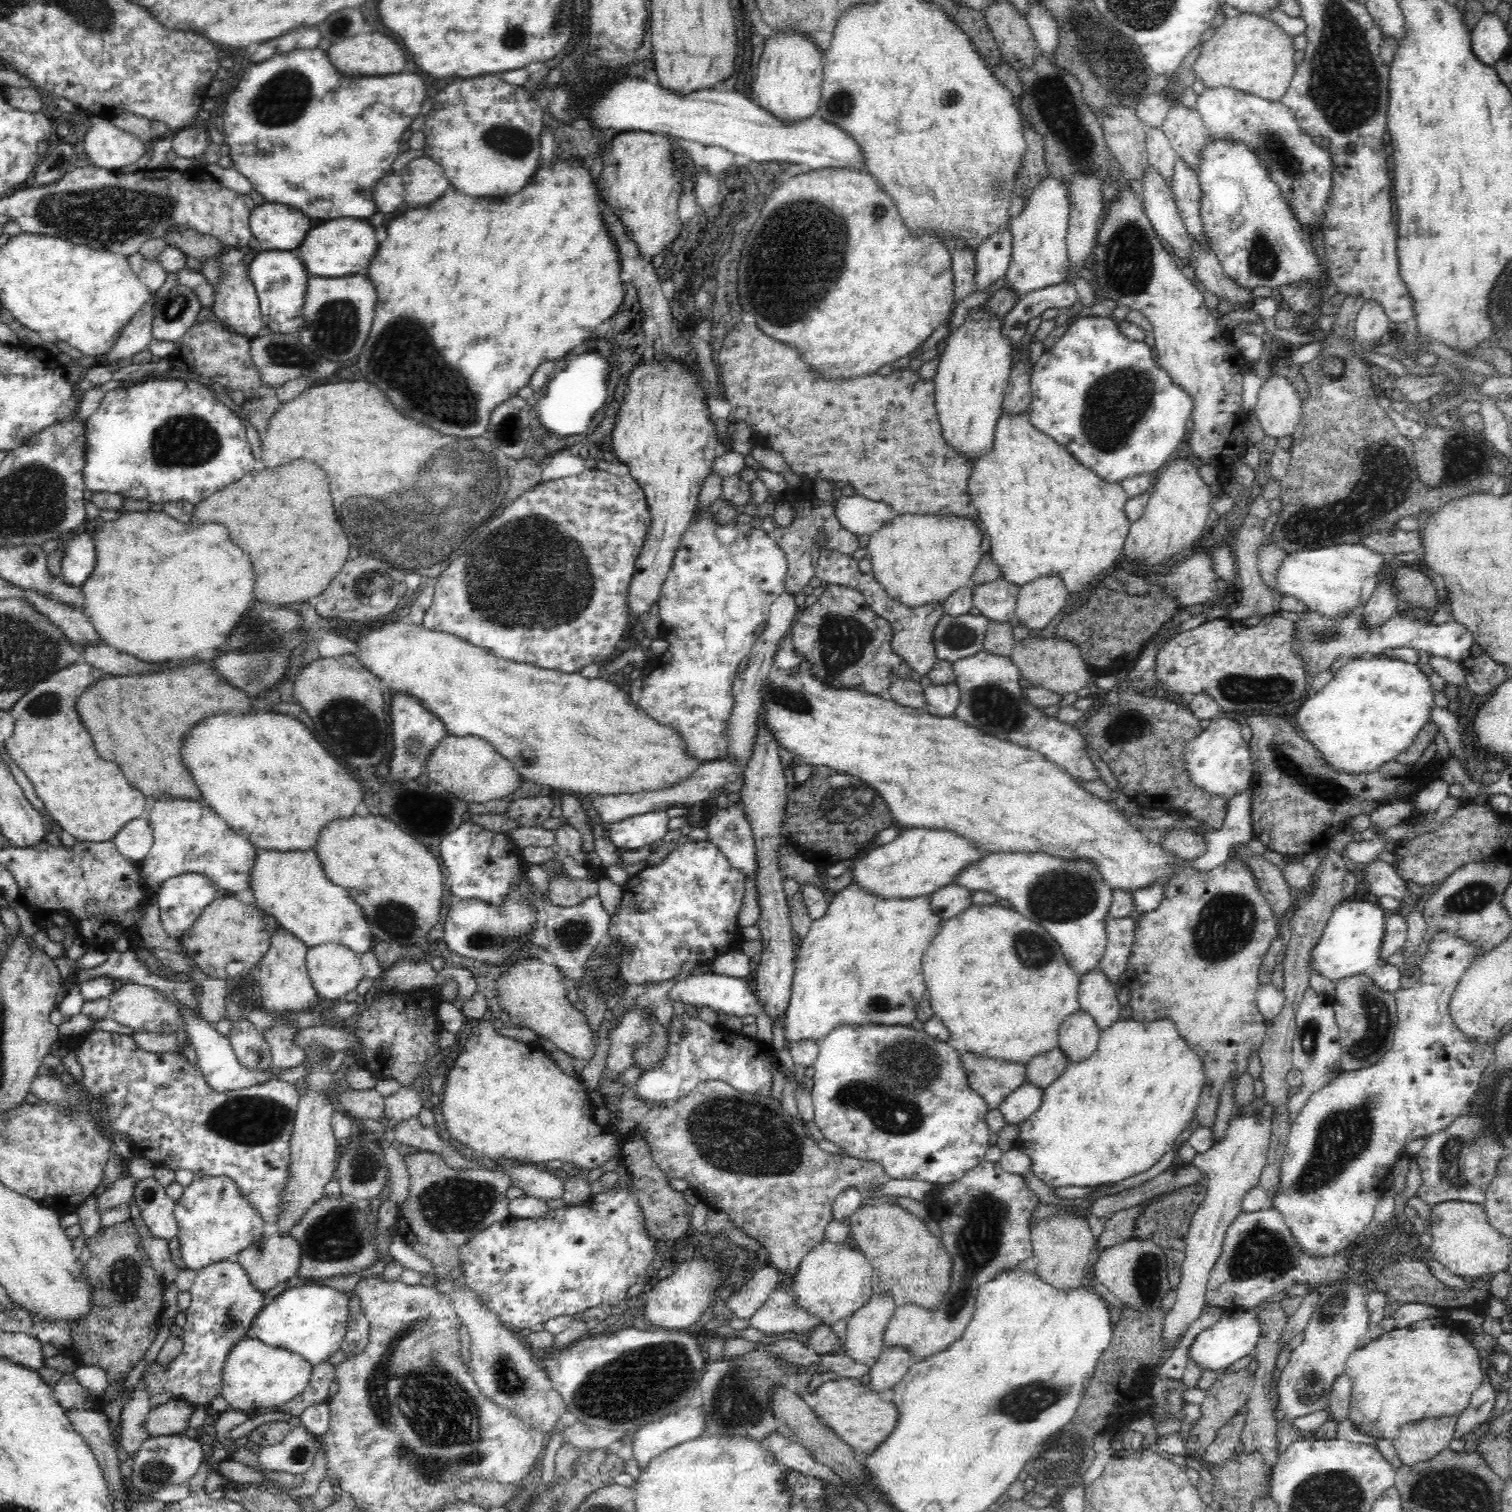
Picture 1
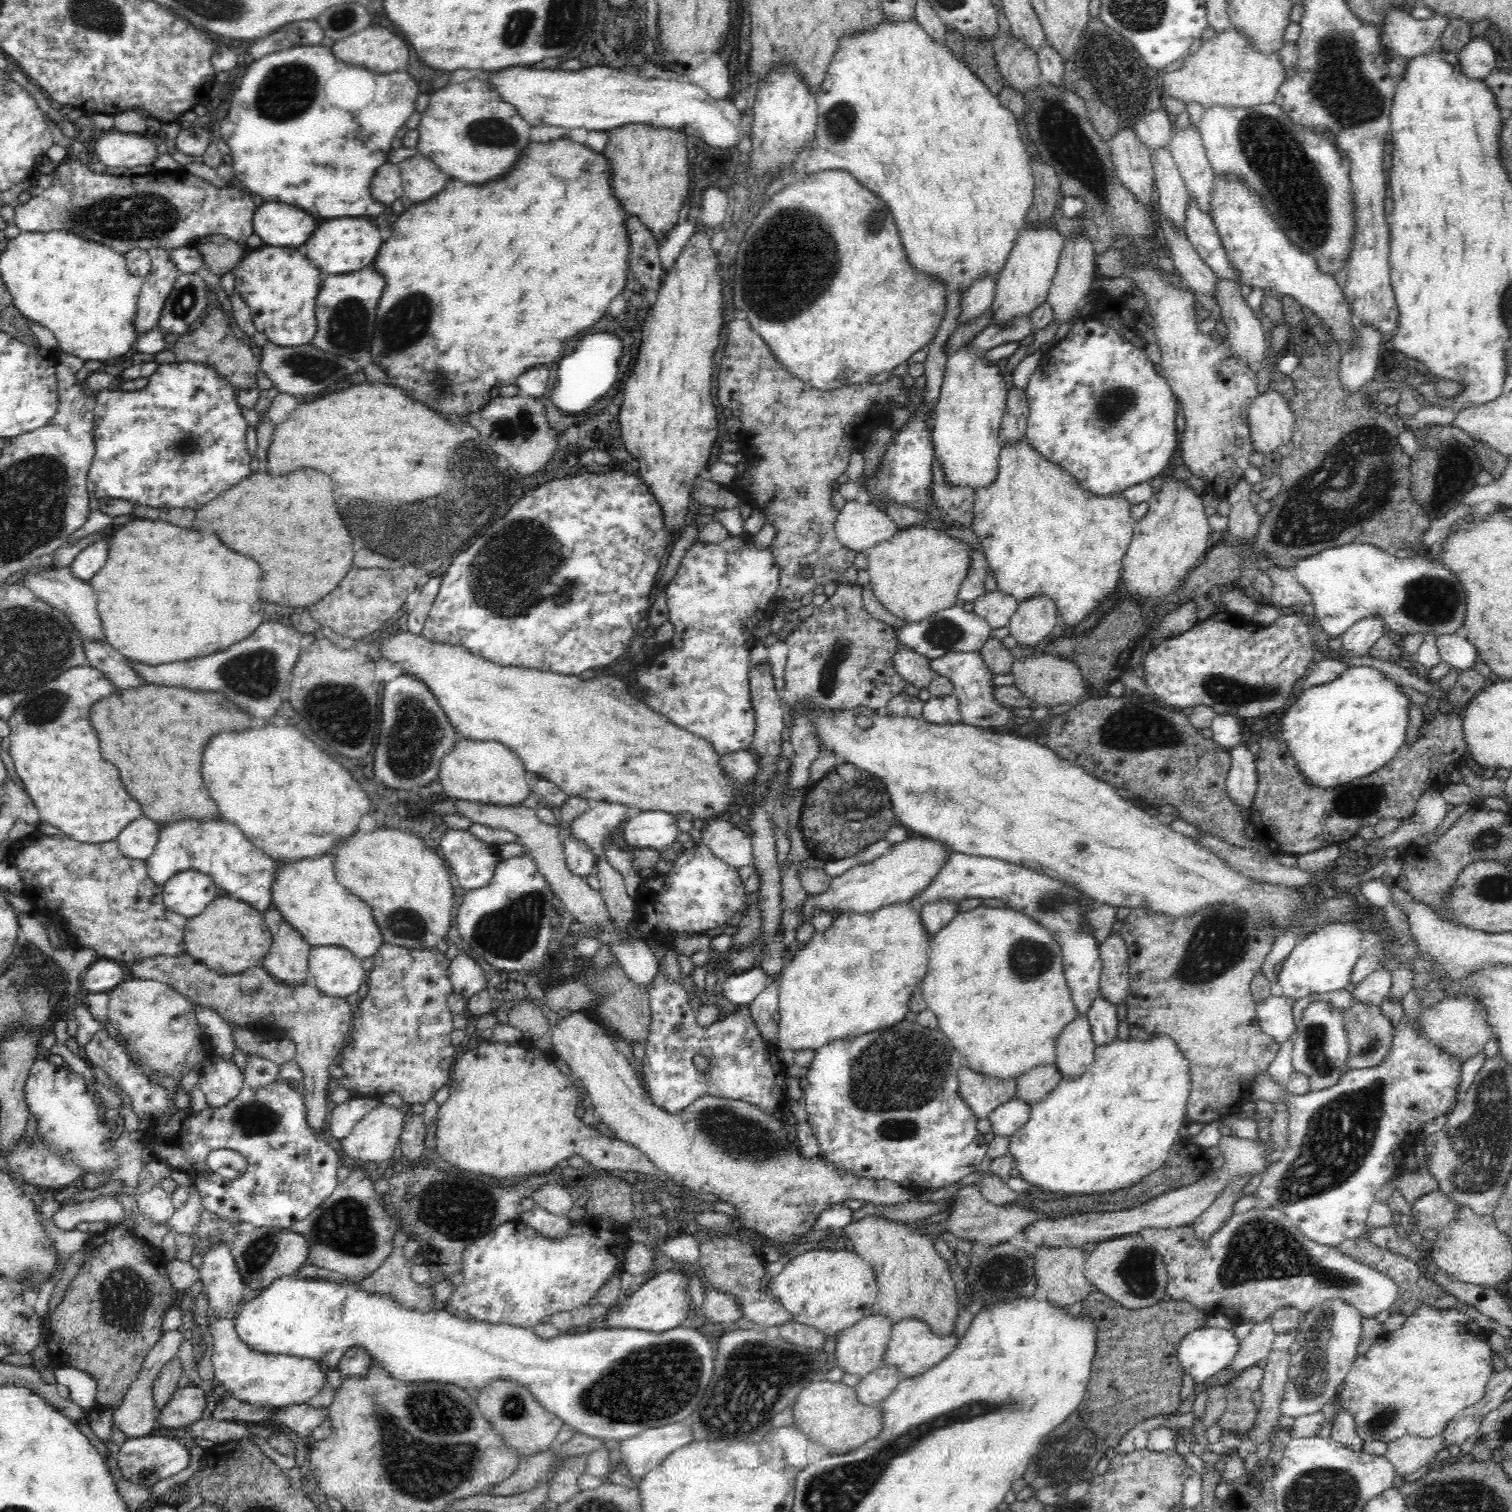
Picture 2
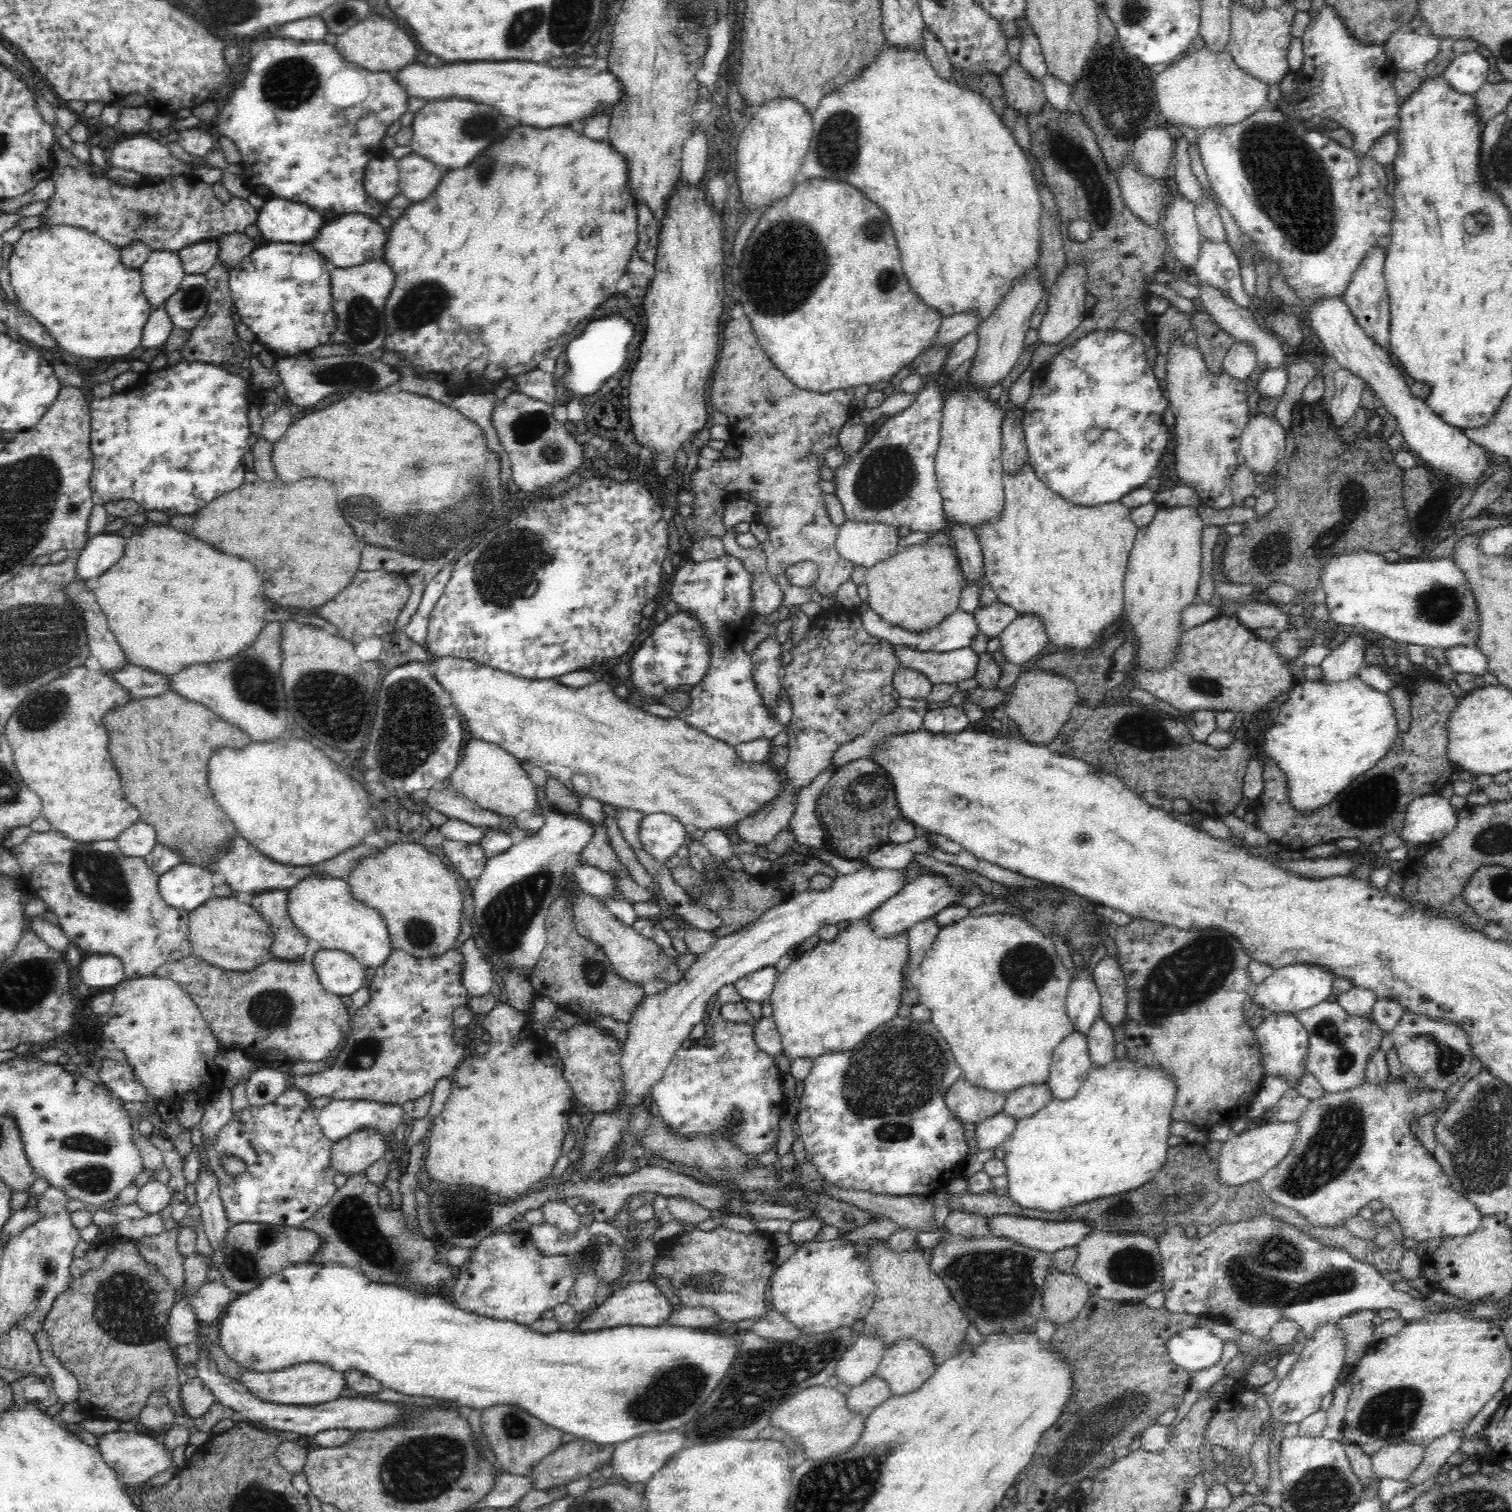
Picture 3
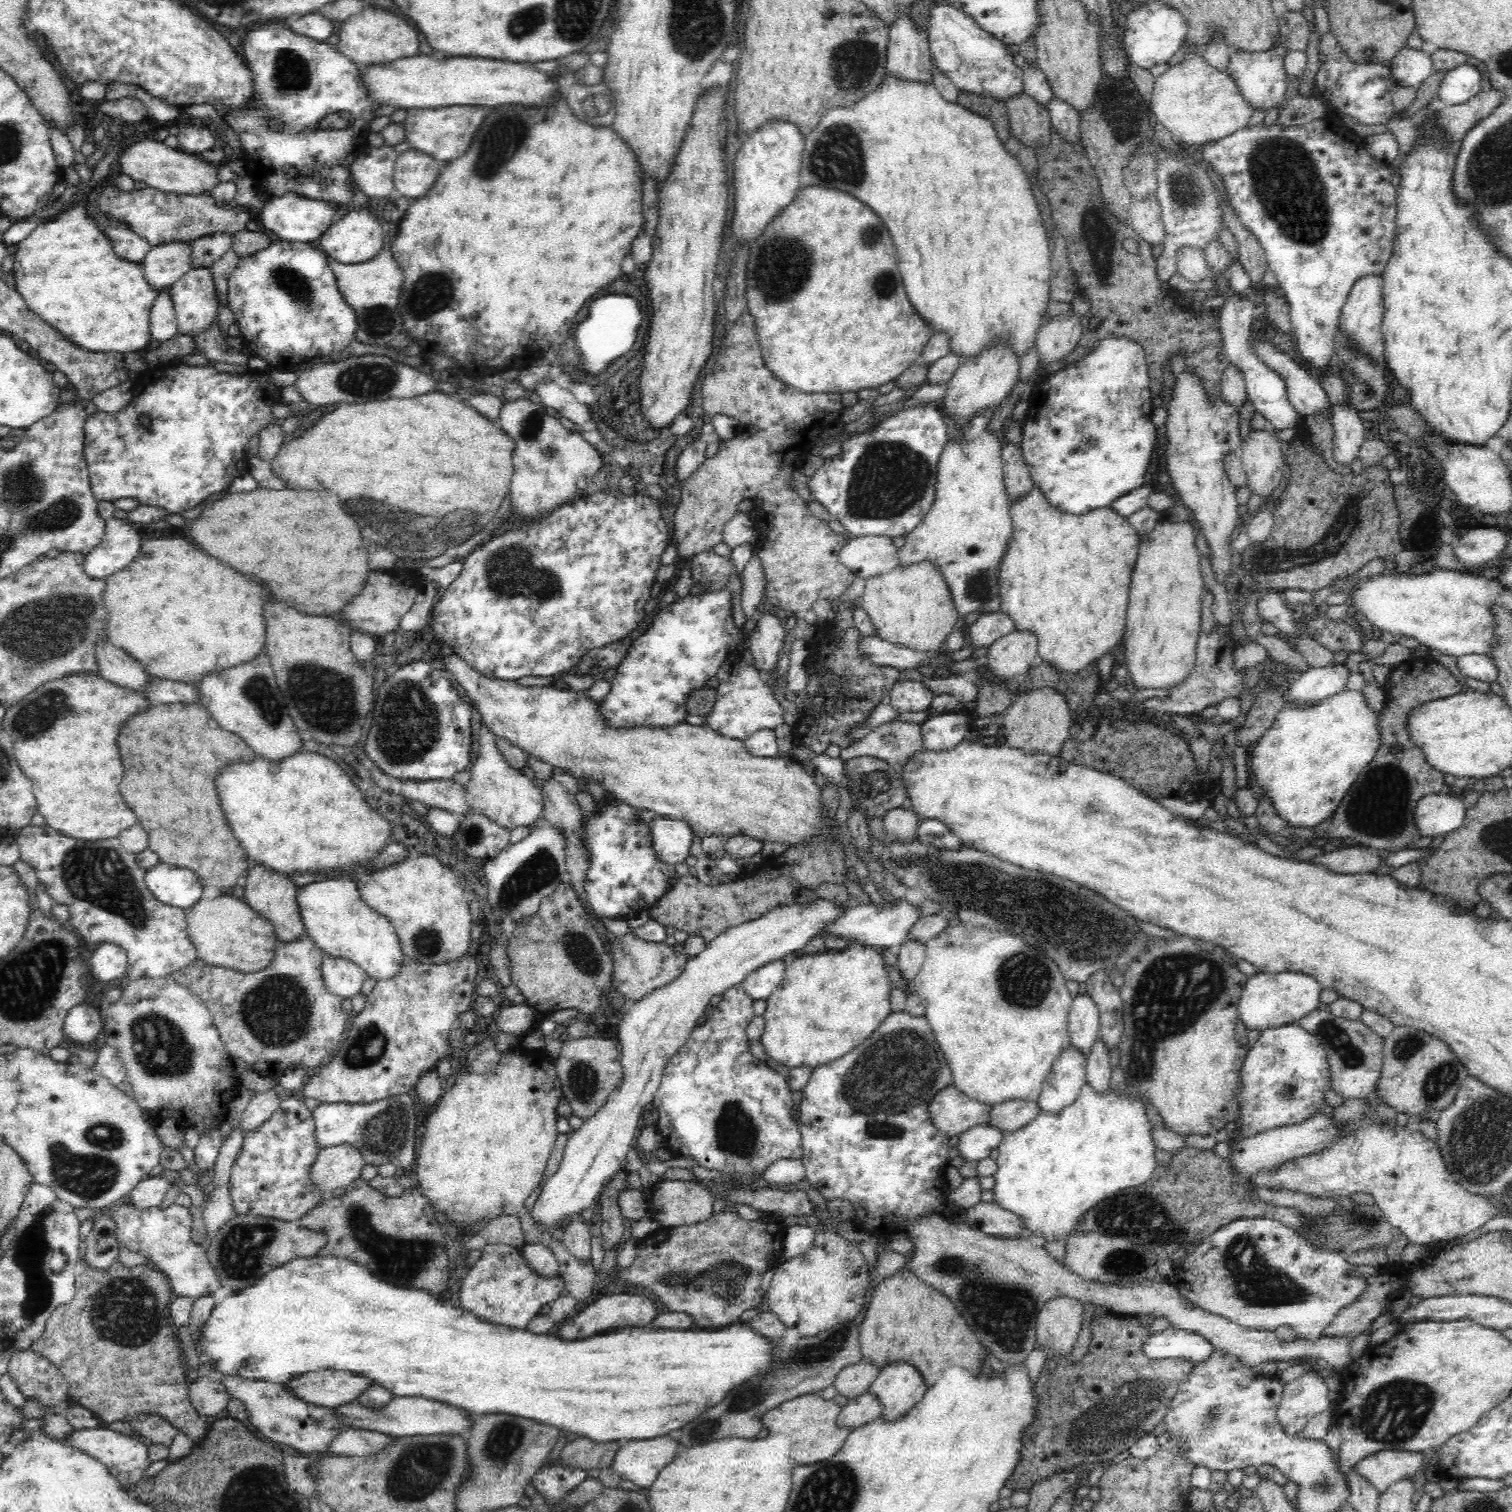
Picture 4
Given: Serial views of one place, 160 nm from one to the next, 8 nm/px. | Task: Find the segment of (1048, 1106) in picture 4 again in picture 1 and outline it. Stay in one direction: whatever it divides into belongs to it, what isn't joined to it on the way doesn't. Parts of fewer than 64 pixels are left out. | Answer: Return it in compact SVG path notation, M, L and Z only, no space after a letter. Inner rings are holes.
M1080 1008L1062 1023L1057 1044L1069 1063L1086 1062L1092 1058L1099 1036L1092 1016Z

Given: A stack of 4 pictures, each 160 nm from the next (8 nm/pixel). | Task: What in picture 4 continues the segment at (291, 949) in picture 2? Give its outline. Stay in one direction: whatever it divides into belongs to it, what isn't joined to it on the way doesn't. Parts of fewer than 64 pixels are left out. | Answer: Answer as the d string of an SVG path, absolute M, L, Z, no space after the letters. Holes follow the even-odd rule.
M253 862L249 866L244 888L245 898L243 900L274 925L279 945L300 938L300 934L303 934L305 930L297 906L297 892L300 888L293 884L288 875L268 869L263 864Z

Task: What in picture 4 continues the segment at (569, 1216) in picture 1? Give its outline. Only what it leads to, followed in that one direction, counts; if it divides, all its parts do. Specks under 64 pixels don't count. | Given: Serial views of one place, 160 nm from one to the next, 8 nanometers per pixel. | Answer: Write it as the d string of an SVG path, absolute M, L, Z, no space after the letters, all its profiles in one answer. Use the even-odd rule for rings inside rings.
M488 1244L482 1249L480 1260L461 1281L461 1309L478 1318L512 1329L525 1329L527 1324L538 1317L541 1308L556 1300L564 1292L561 1279L544 1278L530 1269L522 1259L521 1249L508 1244Z

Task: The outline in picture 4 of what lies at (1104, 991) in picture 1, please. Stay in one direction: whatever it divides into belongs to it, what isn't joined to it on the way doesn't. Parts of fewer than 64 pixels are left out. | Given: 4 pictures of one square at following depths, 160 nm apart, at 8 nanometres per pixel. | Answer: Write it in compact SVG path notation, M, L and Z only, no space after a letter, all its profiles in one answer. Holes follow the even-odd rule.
M1099 1039L1087 1058L1085 1069L1085 1084L1091 1086L1099 1095L1108 1094L1108 1086L1112 1068L1109 1062L1109 1050L1106 1049L1104 1042Z

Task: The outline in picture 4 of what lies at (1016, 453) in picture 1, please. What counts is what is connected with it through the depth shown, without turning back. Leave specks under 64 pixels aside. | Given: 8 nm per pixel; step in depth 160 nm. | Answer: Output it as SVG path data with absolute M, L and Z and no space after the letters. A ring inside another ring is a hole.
M1040 489L1030 490L1024 497L1018 498L1010 504L1011 523L1013 531L1011 540L1008 542L1008 551L1004 555L1004 560L1000 563L1000 598L1001 611L1006 614L1015 624L1014 630L1028 630L1034 632L1037 642L1038 660L1046 661L1052 665L1058 673L1068 673L1070 675L1079 673L1081 670L1087 669L1094 663L1097 664L1099 658L1110 654L1111 650L1116 646L1124 636L1124 628L1126 628L1126 608L1128 608L1128 588L1132 580L1132 574L1138 558L1139 537L1128 519L1112 510L1110 507L1091 510L1083 515L1073 515L1064 513L1055 506L1050 505L1046 501L1046 497Z

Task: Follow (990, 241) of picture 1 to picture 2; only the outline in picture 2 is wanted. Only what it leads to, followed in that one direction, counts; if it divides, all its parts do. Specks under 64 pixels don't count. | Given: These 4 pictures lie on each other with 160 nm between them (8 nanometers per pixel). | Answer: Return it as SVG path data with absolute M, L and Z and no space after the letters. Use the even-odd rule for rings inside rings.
M984 275L970 285L960 302L958 326L988 312L994 298L995 286L992 275Z

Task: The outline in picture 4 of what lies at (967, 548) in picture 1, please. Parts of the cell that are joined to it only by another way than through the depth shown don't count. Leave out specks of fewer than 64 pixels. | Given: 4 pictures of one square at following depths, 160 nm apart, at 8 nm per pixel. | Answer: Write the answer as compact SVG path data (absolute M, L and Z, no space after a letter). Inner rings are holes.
M931 562L897 566L890 574L865 581L864 595L858 599L860 606L877 630L874 636L886 642L915 651L942 650L945 638L961 624L947 582Z

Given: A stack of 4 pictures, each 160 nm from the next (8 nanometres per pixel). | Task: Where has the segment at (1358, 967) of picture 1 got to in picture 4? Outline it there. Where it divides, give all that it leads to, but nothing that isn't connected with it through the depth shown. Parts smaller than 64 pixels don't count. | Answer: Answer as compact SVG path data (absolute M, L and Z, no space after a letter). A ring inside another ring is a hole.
M1281 971L1280 973L1256 973L1248 976L1238 1002L1238 1020L1249 1030L1272 1030L1272 1027L1288 1026L1298 1023L1310 1012L1318 1008L1320 985L1312 975L1299 971Z

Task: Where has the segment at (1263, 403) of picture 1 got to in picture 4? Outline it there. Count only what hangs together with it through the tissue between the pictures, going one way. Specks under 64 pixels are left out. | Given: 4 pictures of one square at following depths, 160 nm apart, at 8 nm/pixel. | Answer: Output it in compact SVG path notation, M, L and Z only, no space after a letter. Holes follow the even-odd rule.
M1260 430L1260 432L1252 432L1240 446L1241 461L1247 478L1246 485L1250 492L1260 496L1263 502L1266 502L1266 498L1271 496L1274 490L1278 488L1278 484L1282 480L1282 470L1286 467L1285 462L1282 462L1280 444L1274 434Z

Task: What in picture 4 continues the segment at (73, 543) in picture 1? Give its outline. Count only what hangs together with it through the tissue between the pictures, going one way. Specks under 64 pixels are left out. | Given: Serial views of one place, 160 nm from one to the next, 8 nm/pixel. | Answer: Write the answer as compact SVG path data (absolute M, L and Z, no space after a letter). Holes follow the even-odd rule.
M108 518L103 539L85 556L85 574L97 580L118 574L138 558L142 543L141 532L133 528L126 518Z

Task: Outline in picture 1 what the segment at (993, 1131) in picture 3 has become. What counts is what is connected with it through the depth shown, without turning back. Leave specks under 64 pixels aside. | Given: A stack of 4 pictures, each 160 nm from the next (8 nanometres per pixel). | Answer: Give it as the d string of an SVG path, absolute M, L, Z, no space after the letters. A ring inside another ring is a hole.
M1024 1082L1014 1090L1001 1104L998 1110L1006 1125L1020 1125L1029 1119L1043 1102L1043 1088Z

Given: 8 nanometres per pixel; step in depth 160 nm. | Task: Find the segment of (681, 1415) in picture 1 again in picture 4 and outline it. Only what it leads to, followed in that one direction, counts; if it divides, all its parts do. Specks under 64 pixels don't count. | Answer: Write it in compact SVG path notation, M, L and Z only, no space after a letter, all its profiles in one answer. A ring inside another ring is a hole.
M668 1438L624 1441L615 1454L612 1468L632 1488L649 1488L657 1474L676 1456L678 1444Z

